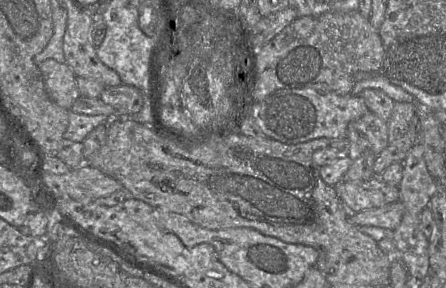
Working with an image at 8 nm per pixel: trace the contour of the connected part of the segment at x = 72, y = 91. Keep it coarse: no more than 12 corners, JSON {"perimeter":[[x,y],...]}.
{"perimeter":[[54,59],[38,67],[45,89],[70,110],[81,95],[72,69]]}

